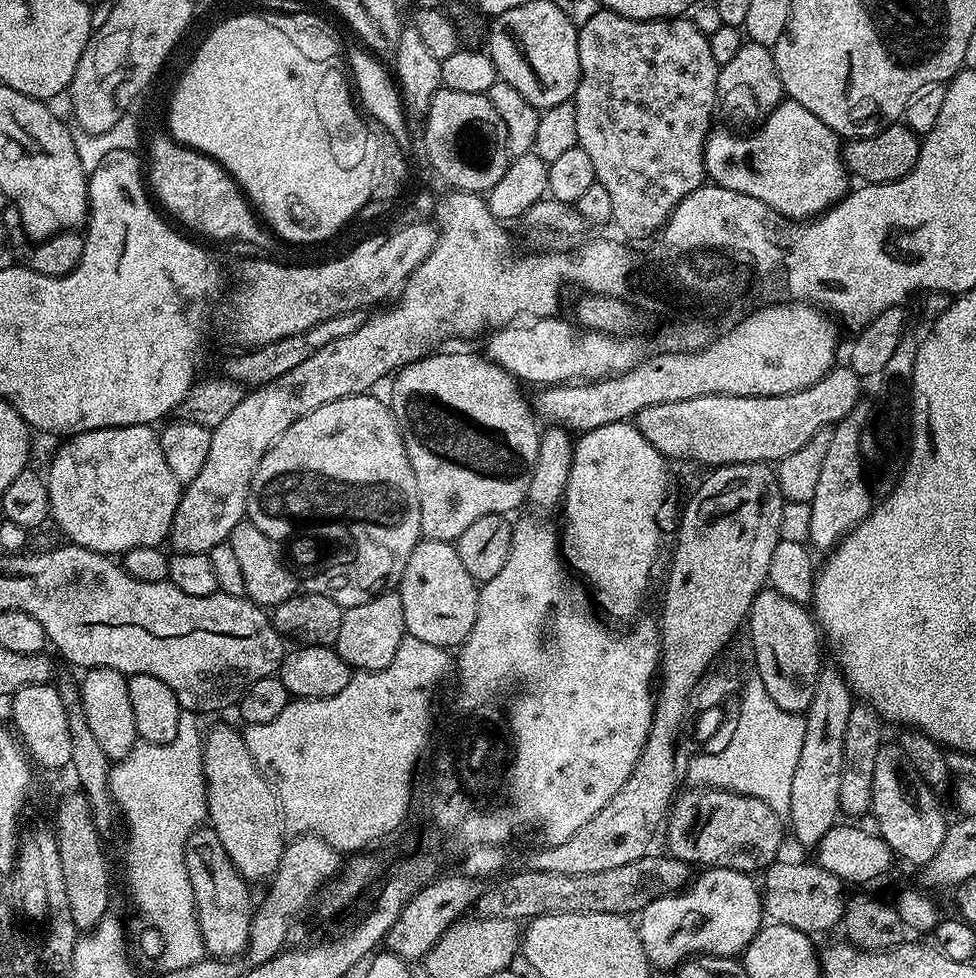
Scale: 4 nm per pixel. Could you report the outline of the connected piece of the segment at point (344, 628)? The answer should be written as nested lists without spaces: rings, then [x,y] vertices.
[[[393,590],[370,598],[370,602],[362,602],[362,606],[344,608],[334,647],[349,668],[377,672],[394,662],[394,654],[398,654],[398,646],[405,634],[402,598],[399,591]]]

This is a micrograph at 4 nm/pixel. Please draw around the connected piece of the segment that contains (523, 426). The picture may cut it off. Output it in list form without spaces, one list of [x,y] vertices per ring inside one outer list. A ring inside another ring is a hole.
[[[440,352],[435,354],[425,354],[413,364],[406,364],[399,372],[395,373],[392,384],[392,400],[390,407],[396,416],[396,421],[402,434],[402,442],[406,446],[406,454],[410,458],[410,466],[414,470],[414,478],[418,482],[418,502],[420,503],[420,530],[429,540],[446,540],[454,542],[466,530],[466,526],[471,526],[478,522],[486,514],[512,514],[519,504],[523,505],[528,498],[530,490],[530,478],[534,474],[534,462],[538,462],[538,446],[540,445],[541,429],[536,428],[538,417],[533,405],[524,397],[525,389],[521,381],[515,376],[511,376],[502,366],[489,360],[487,355],[475,356],[472,352]]]

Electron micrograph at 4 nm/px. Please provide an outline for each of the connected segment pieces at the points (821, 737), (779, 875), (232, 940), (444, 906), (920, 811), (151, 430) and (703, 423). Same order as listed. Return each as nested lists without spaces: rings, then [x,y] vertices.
[[[832,666],[821,667],[818,682],[814,682],[814,698],[810,698],[808,711],[803,713],[806,738],[802,738],[802,754],[798,754],[798,766],[790,781],[790,810],[786,817],[791,839],[793,836],[809,850],[816,848],[819,840],[838,820],[842,742],[853,705],[854,697],[842,673]]]
[[[777,862],[763,873],[762,912],[769,921],[794,926],[809,934],[828,932],[844,919],[846,907],[845,885],[834,874],[828,873],[815,862],[783,864]]]
[[[211,826],[195,828],[186,838],[186,874],[194,890],[196,921],[202,934],[204,951],[212,958],[240,958],[248,948],[254,899],[249,881],[230,862],[230,854]]]
[[[463,874],[455,875],[444,876],[441,880],[433,879],[416,891],[402,914],[398,914],[398,922],[390,926],[386,941],[387,951],[409,962],[423,961],[425,954],[434,947],[438,938],[442,938],[442,934],[446,934],[448,927],[461,919],[467,913],[464,912],[467,908],[469,911],[475,905],[476,899],[485,890],[485,881]]]
[[[885,743],[875,759],[870,816],[876,819],[875,831],[892,848],[897,857],[905,856],[912,864],[923,866],[938,854],[948,824],[936,801],[937,793],[925,784],[900,753],[899,743]]]
[[[155,427],[99,428],[71,437],[53,454],[46,479],[51,519],[73,544],[123,554],[135,548],[160,548],[169,539],[182,485],[166,466]]]
[[[833,366],[825,376],[818,378],[814,386],[790,394],[777,396],[727,396],[726,394],[702,394],[698,398],[682,398],[682,402],[662,402],[638,410],[634,417],[636,429],[663,456],[676,460],[697,460],[707,466],[726,464],[768,464],[779,462],[794,450],[802,450],[814,434],[823,428],[832,428],[846,418],[850,410],[861,403],[862,378],[852,368]]]

